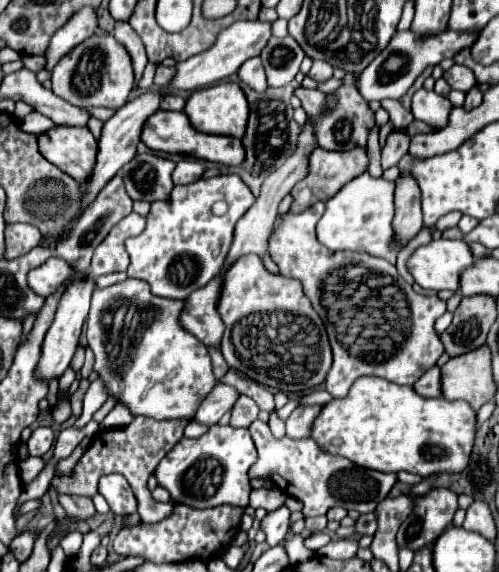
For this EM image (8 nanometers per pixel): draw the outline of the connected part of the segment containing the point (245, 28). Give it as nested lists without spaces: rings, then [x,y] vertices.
[[[238,21],[234,25],[230,25],[228,29],[224,29],[218,35],[218,41],[214,43],[214,47],[210,47],[204,53],[198,53],[186,61],[176,63],[176,73],[172,77],[172,81],[168,83],[170,89],[182,89],[182,91],[196,91],[202,87],[208,87],[216,81],[226,79],[228,75],[236,73],[236,69],[250,57],[260,55],[262,47],[266,45],[266,41],[270,39],[270,23],[260,23],[260,21]]]

